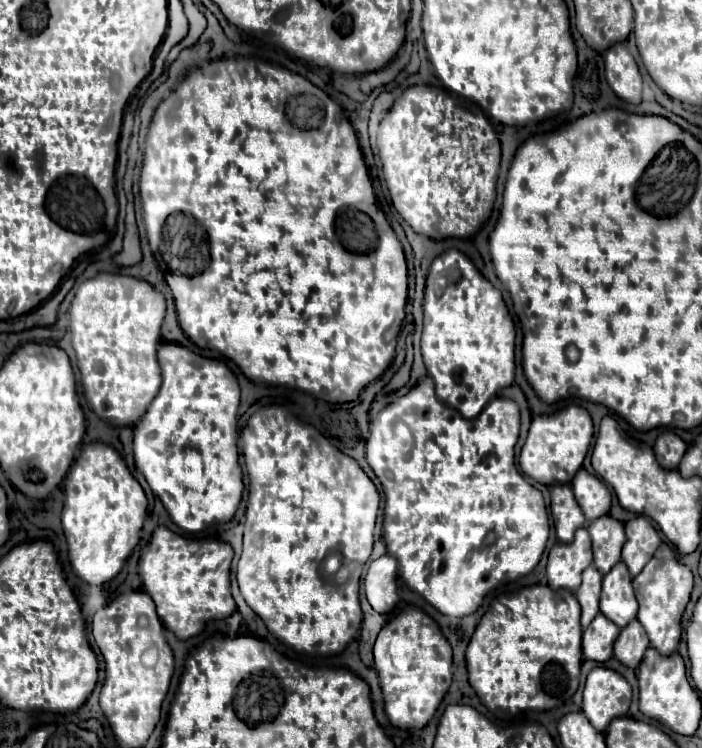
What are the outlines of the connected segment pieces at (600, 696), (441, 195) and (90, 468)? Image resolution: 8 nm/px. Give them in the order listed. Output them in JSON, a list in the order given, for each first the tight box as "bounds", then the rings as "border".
[{"bounds":[582,667,632,731],"border":[[[594,667],[584,687],[582,711],[598,731],[606,731],[612,719],[624,717],[632,701],[628,681],[606,667]]]},{"bounds":[378,85,500,239],"border":[[[414,85],[402,93],[378,129],[378,151],[392,205],[420,235],[464,239],[492,215],[500,141],[488,117],[472,113],[446,89]]]},{"bounds":[62,443,148,585],"border":[[[90,443],[82,447],[80,457],[70,467],[64,479],[64,495],[66,495],[66,501],[62,509],[62,527],[68,539],[68,555],[70,555],[74,573],[88,585],[102,585],[114,579],[120,573],[132,549],[140,541],[140,529],[142,529],[146,507],[148,507],[148,501],[140,483],[128,471],[124,459],[118,455],[116,449],[104,443]]]}]

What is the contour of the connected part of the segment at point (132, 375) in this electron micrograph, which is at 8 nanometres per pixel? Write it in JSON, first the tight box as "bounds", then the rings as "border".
{"bounds":[70,273,166,425],"border":[[[100,273],[84,281],[70,305],[72,347],[92,411],[114,425],[136,425],[162,383],[157,351],[166,301],[150,283],[126,275]]]}

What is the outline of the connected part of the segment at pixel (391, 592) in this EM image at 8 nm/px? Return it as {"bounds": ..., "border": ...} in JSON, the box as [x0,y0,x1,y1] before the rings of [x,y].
{"bounds":[364,555,396,615],"border":[[[384,555],[370,563],[368,573],[364,577],[364,591],[368,597],[368,603],[374,611],[388,615],[396,601],[396,559],[390,555]]]}

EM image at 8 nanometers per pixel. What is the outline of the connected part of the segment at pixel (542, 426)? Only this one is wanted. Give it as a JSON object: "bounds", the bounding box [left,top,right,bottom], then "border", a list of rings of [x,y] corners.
{"bounds":[520,405,594,485],"border":[[[570,405],[554,415],[540,415],[532,419],[528,439],[520,451],[520,469],[542,485],[570,485],[572,477],[582,467],[594,435],[590,413],[578,405]]]}

